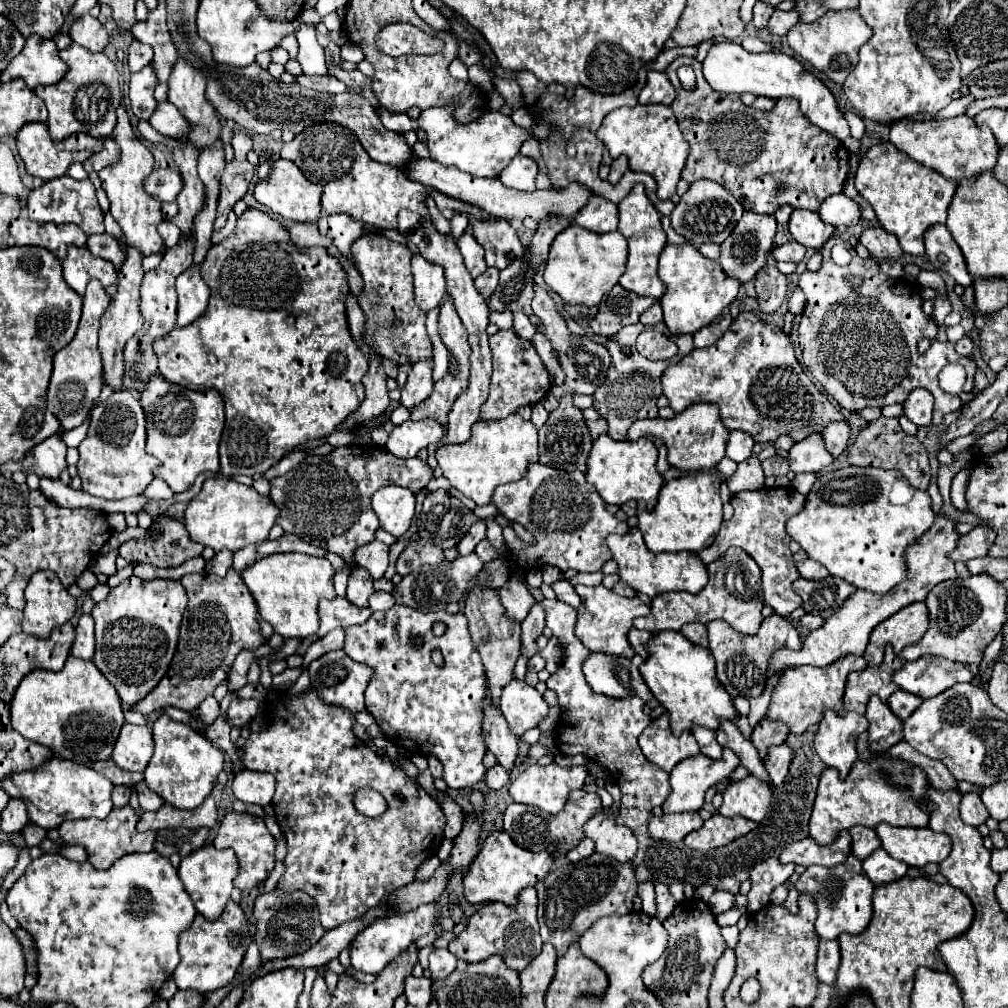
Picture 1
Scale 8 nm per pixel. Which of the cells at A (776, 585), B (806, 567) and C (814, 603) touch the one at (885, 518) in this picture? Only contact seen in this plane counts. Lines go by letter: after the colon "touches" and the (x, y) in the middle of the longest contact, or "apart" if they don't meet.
A: touches (793, 516)
B: touches (820, 564)
C: touches (843, 579)

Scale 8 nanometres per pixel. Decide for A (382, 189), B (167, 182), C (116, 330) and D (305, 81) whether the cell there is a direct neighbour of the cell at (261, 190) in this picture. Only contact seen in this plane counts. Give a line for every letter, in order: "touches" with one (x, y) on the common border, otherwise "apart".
A: touches (307, 179)
B: apart
C: apart
D: apart

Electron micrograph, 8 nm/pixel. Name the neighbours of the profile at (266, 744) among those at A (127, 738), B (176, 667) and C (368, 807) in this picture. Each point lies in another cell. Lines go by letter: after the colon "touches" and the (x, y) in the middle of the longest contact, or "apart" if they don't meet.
A: apart
B: apart
C: touches (374, 790)

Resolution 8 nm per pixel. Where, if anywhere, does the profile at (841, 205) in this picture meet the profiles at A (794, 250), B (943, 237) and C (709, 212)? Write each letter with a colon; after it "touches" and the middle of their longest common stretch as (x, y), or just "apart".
A: apart
B: apart
C: apart

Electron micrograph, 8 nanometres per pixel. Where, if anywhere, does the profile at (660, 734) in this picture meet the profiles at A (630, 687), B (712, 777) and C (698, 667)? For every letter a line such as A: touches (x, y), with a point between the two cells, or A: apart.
A: apart
B: touches (683, 760)
C: touches (671, 730)

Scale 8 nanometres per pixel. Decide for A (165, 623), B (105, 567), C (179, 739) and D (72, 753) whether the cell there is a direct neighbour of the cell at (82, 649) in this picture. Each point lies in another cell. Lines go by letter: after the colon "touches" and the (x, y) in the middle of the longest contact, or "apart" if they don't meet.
A: touches (94, 635)
B: apart
C: apart
D: touches (80, 658)

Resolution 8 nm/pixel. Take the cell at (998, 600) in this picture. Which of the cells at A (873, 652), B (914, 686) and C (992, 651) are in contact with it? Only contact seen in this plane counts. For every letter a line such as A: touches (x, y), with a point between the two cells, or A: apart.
A: touches (926, 629)
B: touches (940, 656)
C: touches (987, 646)

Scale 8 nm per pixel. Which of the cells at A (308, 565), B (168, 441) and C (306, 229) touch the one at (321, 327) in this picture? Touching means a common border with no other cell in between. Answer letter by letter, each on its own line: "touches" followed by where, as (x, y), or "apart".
A: apart
B: touches (221, 401)
C: touches (302, 247)

